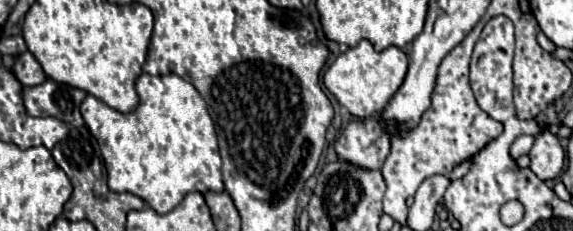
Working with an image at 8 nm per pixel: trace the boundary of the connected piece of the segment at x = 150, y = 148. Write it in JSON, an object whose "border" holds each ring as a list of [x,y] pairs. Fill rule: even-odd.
{"border":[[[141,73],[137,77],[135,91],[139,95],[139,105],[131,113],[115,111],[93,95],[87,95],[81,103],[81,115],[85,119],[85,125],[89,127],[91,135],[95,135],[103,155],[109,189],[115,193],[133,193],[161,215],[173,211],[191,191],[223,191],[217,135],[213,119],[209,117],[207,105],[199,91],[195,91],[195,87],[179,75],[153,77],[147,73]]]}

